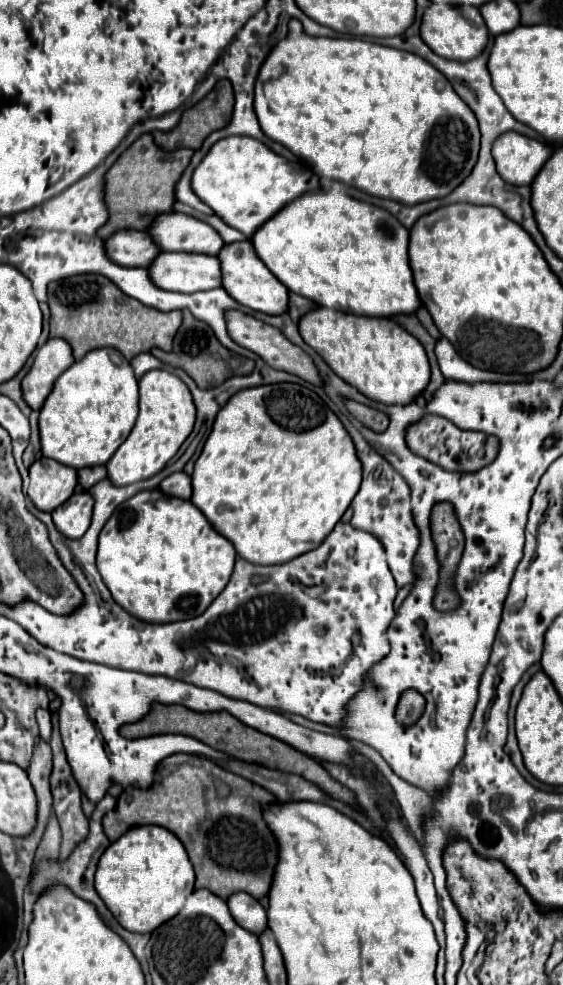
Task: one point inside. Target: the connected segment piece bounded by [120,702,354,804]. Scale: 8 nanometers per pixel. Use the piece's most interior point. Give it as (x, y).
(222, 731)

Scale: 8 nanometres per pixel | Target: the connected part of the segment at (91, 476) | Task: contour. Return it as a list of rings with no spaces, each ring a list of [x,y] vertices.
[[[94,466],[94,468],[82,468],[78,470],[78,484],[84,490],[90,490],[96,482],[106,478],[106,468],[104,466]]]

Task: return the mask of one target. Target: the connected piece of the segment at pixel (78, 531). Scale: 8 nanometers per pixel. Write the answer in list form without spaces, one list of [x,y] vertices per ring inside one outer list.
[[[78,492],[68,498],[66,504],[58,506],[58,510],[52,512],[52,520],[56,528],[72,540],[78,540],[84,536],[84,532],[90,526],[92,518],[92,496],[88,492]]]

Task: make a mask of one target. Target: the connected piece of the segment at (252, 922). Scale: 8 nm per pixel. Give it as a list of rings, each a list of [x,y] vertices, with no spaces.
[[[234,892],[228,900],[228,910],[232,918],[246,930],[258,934],[258,930],[266,928],[266,910],[260,906],[256,898],[246,892]]]

